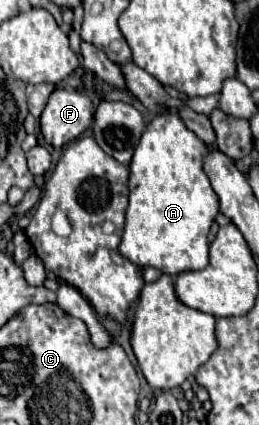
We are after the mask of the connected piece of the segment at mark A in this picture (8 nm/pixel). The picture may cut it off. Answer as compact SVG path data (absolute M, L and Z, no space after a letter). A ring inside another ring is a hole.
M158 114L142 134L130 162L130 204L126 208L126 226L120 254L136 266L152 266L164 274L176 276L186 270L202 270L208 264L208 230L218 214L218 196L202 170L202 158L208 152L206 144L190 132L174 114Z

